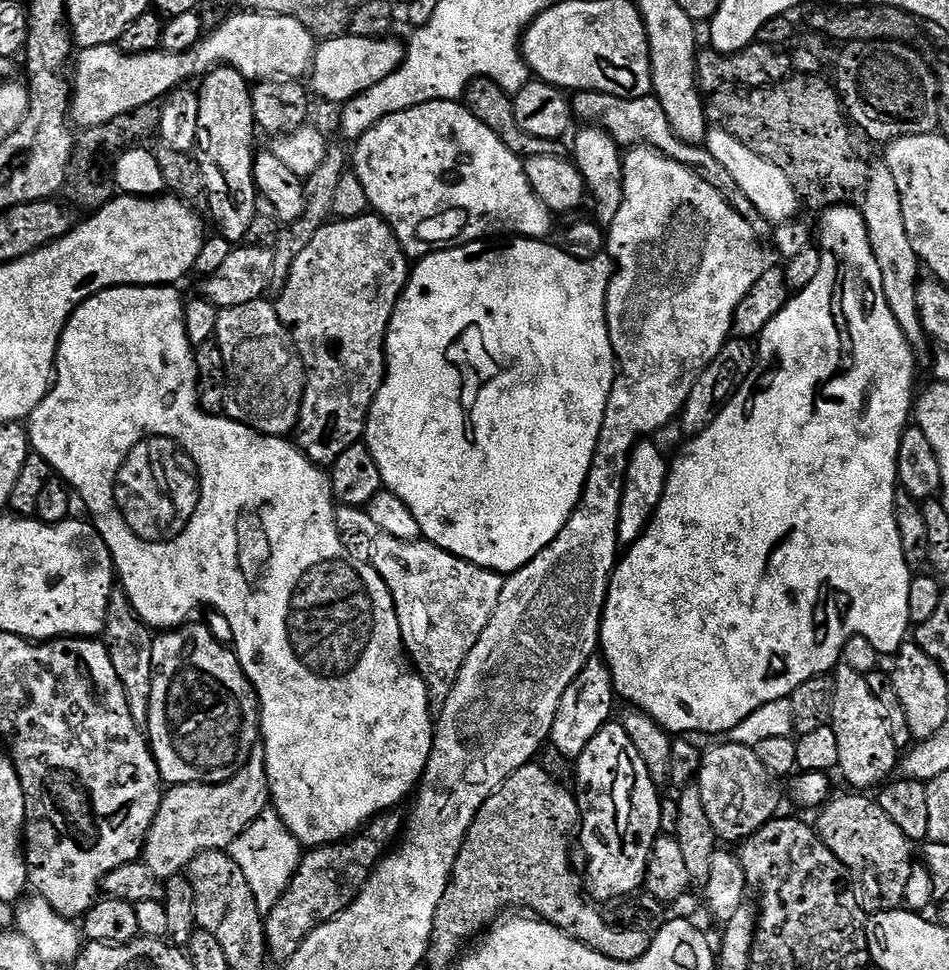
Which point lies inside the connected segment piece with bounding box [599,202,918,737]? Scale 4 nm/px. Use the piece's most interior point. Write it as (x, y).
(776, 540)

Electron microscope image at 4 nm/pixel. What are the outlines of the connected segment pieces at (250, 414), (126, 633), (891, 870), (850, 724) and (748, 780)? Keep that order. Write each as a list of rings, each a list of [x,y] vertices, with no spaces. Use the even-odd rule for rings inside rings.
[[[261,298],[254,302],[246,302],[246,306],[225,308],[220,312],[216,335],[217,346],[222,350],[222,358],[228,371],[228,386],[230,403],[226,409],[227,415],[247,428],[261,432],[263,436],[291,437],[296,431],[300,420],[300,407],[304,401],[304,363],[296,343],[292,341],[292,333],[280,321],[275,303]]]
[[[116,590],[112,593],[102,639],[108,648],[110,662],[114,662],[118,682],[122,682],[122,690],[126,690],[126,702],[130,706],[130,714],[134,722],[141,726],[147,725],[152,675],[154,674],[154,632],[141,620],[130,598],[123,590]]]
[[[848,794],[852,796],[840,796],[832,798],[819,809],[820,817],[814,820],[814,827],[820,833],[822,842],[826,842],[826,846],[830,846],[830,850],[834,850],[834,854],[838,858],[838,862],[842,862],[848,867],[848,871],[853,877],[858,878],[864,883],[864,888],[868,891],[868,896],[872,900],[877,900],[884,910],[896,910],[905,903],[904,895],[906,894],[906,884],[910,882],[910,874],[914,857],[912,857],[913,841],[906,838],[906,834],[902,834],[902,830],[898,830],[898,826],[894,826],[894,822],[890,822],[890,818],[882,810],[882,806],[875,799],[872,800],[868,794]]]
[[[841,663],[835,669],[834,679],[836,689],[830,726],[838,737],[839,775],[844,775],[845,782],[852,787],[849,789],[875,789],[883,785],[893,775],[891,772],[898,768],[898,749],[888,725],[885,705],[876,697],[874,690],[870,690],[867,675],[852,670],[847,664]]]
[[[720,742],[717,748],[707,749],[703,753],[698,787],[702,794],[702,806],[706,806],[706,814],[710,817],[710,826],[714,826],[716,835],[721,841],[743,842],[779,813],[776,811],[780,808],[780,792],[776,789],[776,784],[777,781],[768,773],[766,766],[758,762],[755,747]]]

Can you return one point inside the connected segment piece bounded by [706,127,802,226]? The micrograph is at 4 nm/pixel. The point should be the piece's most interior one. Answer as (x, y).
(758, 178)

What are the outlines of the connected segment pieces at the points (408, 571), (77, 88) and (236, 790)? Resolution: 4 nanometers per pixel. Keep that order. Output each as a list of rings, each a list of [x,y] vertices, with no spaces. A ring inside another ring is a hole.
[[[337,507],[336,525],[340,539],[360,559],[367,560],[382,582],[386,582],[408,657],[426,682],[429,697],[443,702],[454,690],[470,650],[482,638],[482,630],[486,630],[486,622],[490,622],[494,606],[498,606],[505,577],[458,558],[423,538],[399,540],[394,534],[386,534],[386,530],[378,530],[364,508]]]
[[[240,10],[237,16],[236,13],[229,15],[219,28],[211,29],[185,52],[157,50],[130,54],[116,44],[81,48],[74,60],[70,116],[77,125],[80,123],[81,129],[93,128],[147,104],[163,101],[178,86],[192,82],[188,80],[195,81],[203,77],[205,72],[221,66],[231,66],[249,82],[300,80],[303,72],[305,75],[311,69],[317,47],[317,37],[306,30],[298,18]]]
[[[257,746],[250,754],[248,763],[235,776],[222,784],[177,784],[163,793],[160,809],[144,841],[142,863],[153,871],[160,880],[166,881],[172,875],[183,873],[188,863],[203,852],[219,852],[231,846],[249,826],[265,812],[270,804],[268,791],[268,767],[264,764],[263,747]]]

